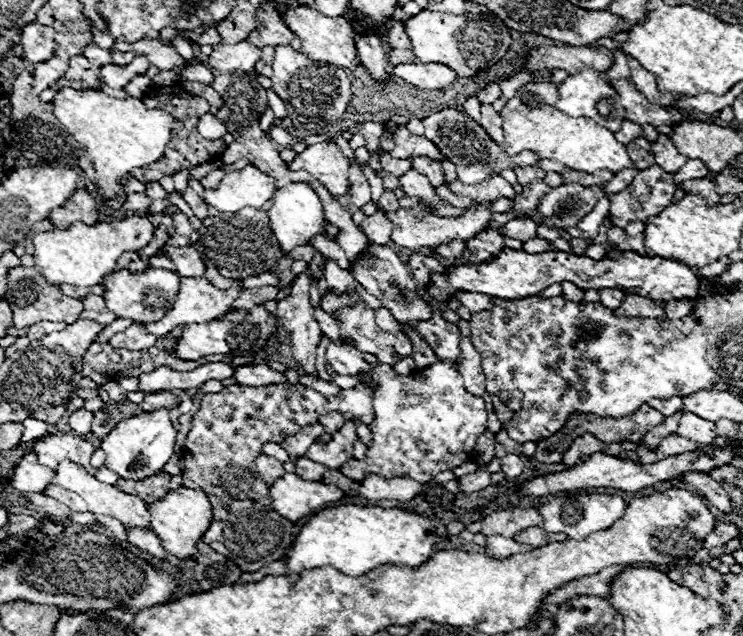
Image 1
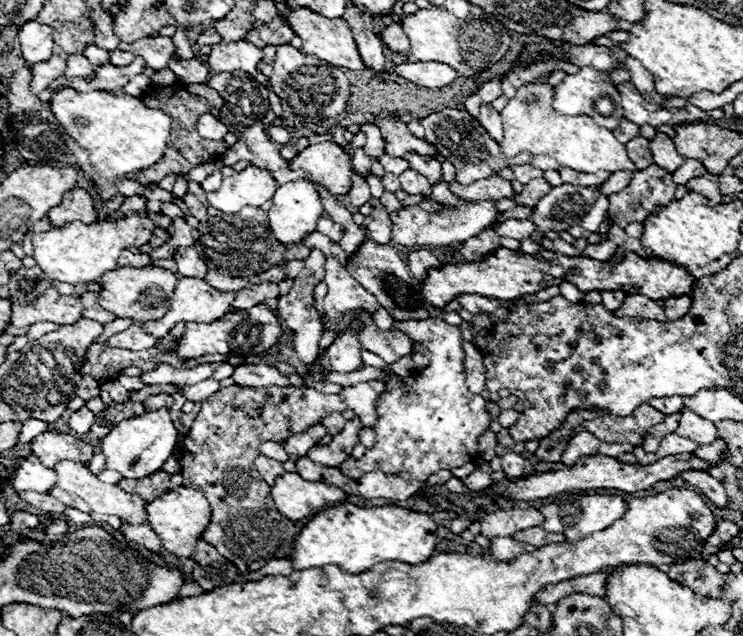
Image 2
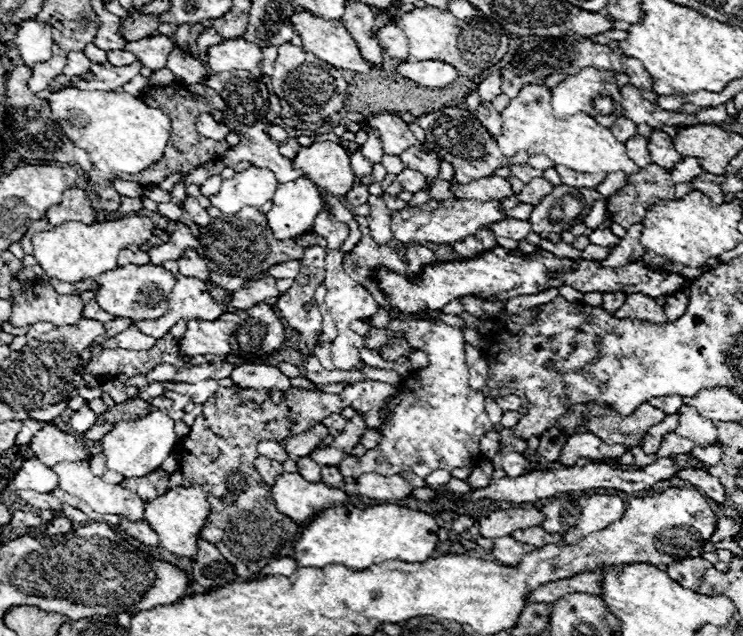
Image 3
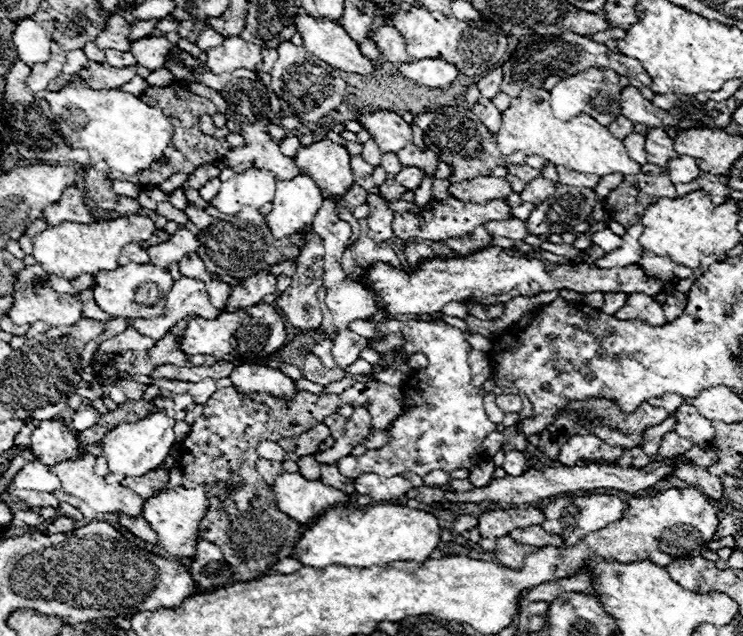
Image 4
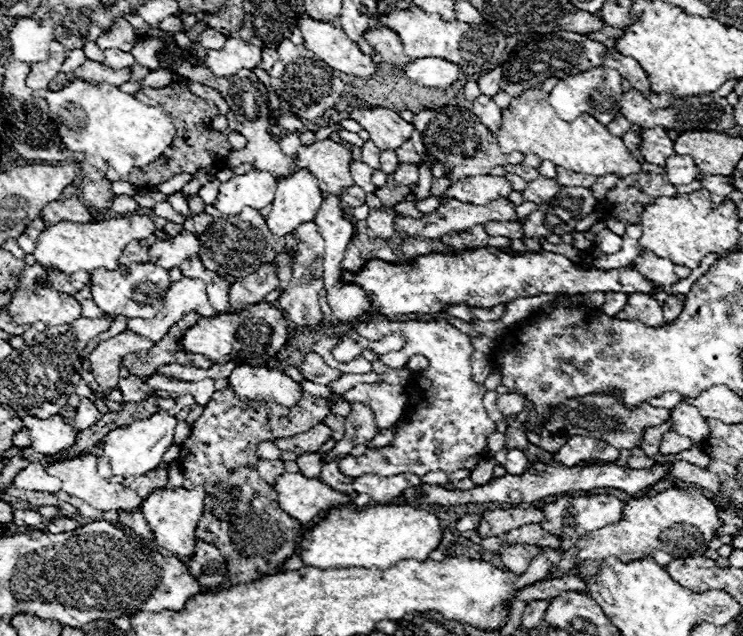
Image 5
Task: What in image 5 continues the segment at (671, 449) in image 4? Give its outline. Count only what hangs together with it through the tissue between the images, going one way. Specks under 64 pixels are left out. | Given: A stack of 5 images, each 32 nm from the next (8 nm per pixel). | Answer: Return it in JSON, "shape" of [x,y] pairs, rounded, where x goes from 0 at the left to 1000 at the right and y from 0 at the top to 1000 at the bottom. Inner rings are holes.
{"shape":[[[902,676],[902,679],[894,682],[894,689],[891,689],[888,714],[891,714],[891,717],[896,717],[896,714],[913,714],[913,711],[918,711],[918,708],[929,708],[931,701],[934,701],[934,698],[931,698],[929,689],[915,686],[915,682],[910,682],[907,676]]]}

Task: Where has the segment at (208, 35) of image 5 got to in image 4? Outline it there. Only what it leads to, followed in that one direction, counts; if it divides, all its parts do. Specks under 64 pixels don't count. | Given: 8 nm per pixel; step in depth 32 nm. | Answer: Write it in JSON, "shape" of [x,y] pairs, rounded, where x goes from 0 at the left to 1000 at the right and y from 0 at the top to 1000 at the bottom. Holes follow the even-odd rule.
{"shape":[[[277,44],[269,57],[266,57],[266,66],[264,66],[264,72],[266,75],[272,75],[272,79],[280,79],[280,75],[288,75],[288,72],[296,72],[299,66],[301,66],[304,60],[299,60],[291,47],[285,47],[285,44]]]}

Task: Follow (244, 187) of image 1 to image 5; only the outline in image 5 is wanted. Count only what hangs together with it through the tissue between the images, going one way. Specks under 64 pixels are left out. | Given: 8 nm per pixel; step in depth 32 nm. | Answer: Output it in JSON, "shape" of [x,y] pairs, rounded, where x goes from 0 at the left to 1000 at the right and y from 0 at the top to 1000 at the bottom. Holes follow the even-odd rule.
{"shape":[[[336,267],[331,274],[318,274],[307,286],[296,289],[293,311],[288,314],[288,327],[293,327],[304,340],[318,340],[328,324],[355,327],[366,321],[371,305],[371,280],[363,270]]]}

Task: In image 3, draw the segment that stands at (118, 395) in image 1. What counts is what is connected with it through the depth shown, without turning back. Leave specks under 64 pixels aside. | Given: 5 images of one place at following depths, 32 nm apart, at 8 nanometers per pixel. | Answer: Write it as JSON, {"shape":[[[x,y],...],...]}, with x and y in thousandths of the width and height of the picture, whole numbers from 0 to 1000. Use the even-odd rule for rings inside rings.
{"shape":[[[151,597],[151,601],[143,601],[137,604],[137,613],[148,619],[148,626],[156,632],[156,635],[164,635],[172,629],[172,623],[167,619],[167,607],[159,601],[159,597]]]}

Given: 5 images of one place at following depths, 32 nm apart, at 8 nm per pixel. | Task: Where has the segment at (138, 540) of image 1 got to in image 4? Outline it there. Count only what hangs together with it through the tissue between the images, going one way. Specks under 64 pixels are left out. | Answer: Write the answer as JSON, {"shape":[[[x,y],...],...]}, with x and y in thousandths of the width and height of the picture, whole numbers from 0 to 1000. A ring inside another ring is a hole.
{"shape":[[[167,808],[167,811],[162,811],[162,824],[164,824],[172,836],[178,836],[180,843],[186,843],[188,849],[194,849],[194,852],[199,852],[199,855],[210,855],[210,836],[202,830],[202,824],[199,824],[194,814],[178,818],[178,814],[172,814],[172,811]]]}

